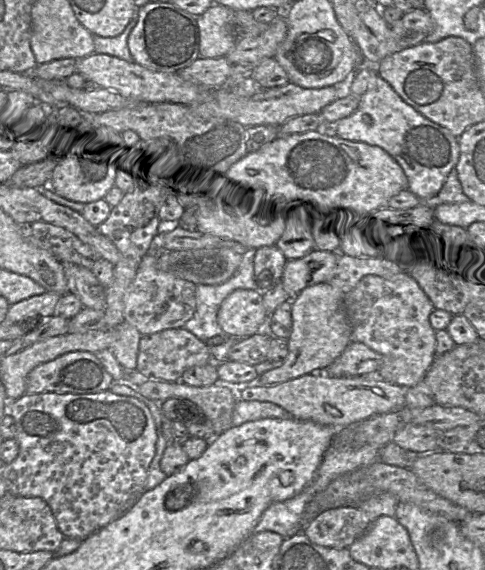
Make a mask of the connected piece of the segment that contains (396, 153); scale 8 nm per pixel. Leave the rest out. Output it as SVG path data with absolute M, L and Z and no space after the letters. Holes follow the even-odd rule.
M380 76L360 96L358 108L337 122L337 136L385 150L403 169L408 180L408 191L428 202L435 201L460 155L458 138L404 102ZM363 115L372 118L372 125L364 123Z

